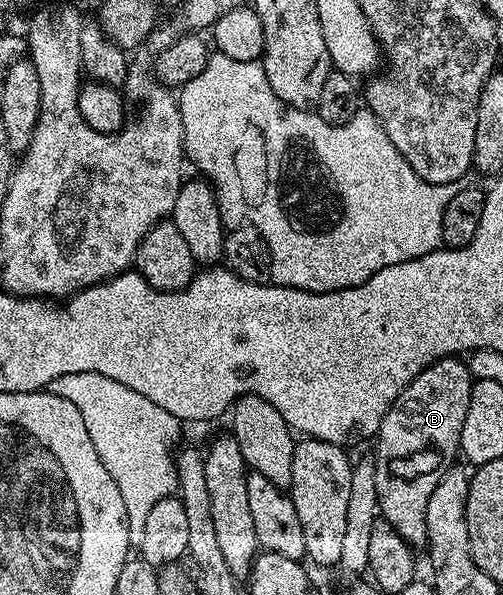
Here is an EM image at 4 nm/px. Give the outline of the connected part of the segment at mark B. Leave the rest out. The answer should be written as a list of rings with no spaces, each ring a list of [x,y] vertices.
[[[446,357],[435,361],[423,373],[409,382],[408,387],[399,393],[391,409],[383,417],[381,428],[375,436],[377,456],[371,462],[375,469],[375,488],[378,494],[377,510],[380,518],[386,519],[408,543],[410,548],[424,548],[427,544],[427,501],[435,493],[435,485],[449,472],[458,458],[463,433],[463,417],[467,417],[467,405],[471,401],[471,389],[475,378],[469,371],[468,362],[457,357]]]

